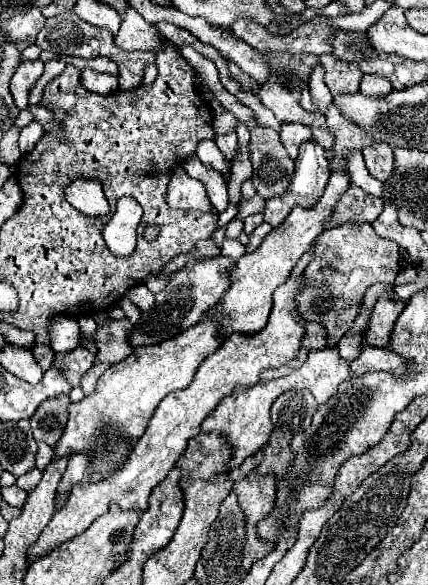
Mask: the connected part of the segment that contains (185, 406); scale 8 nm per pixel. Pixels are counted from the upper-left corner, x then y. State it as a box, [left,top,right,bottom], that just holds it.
[27,276,303,564]

